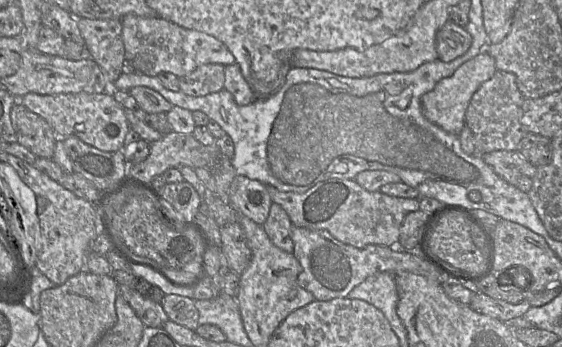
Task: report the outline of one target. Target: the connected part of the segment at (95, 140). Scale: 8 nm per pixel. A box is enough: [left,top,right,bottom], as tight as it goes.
[19,91,129,152]

